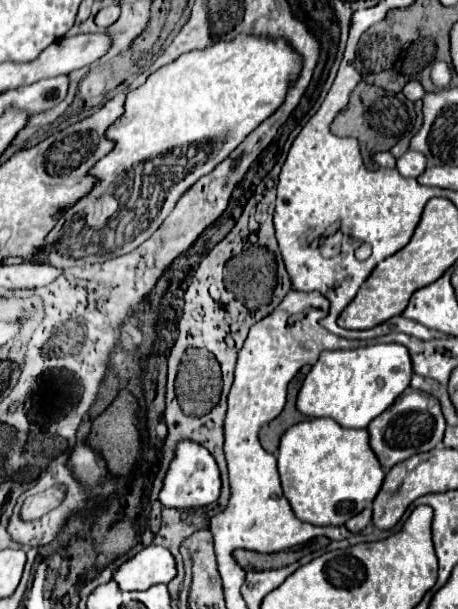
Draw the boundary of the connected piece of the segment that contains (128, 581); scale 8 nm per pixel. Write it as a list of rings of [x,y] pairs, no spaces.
[[[151,544],[143,548],[135,558],[127,560],[113,576],[123,590],[147,590],[155,584],[169,584],[177,576],[177,566],[173,554]]]

